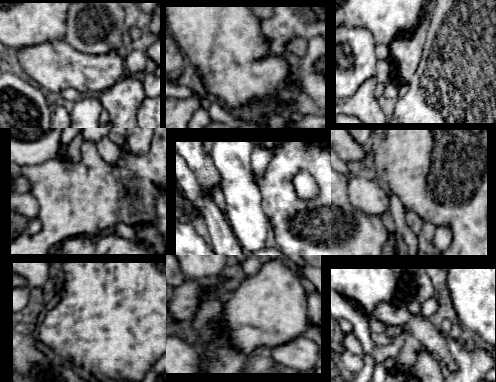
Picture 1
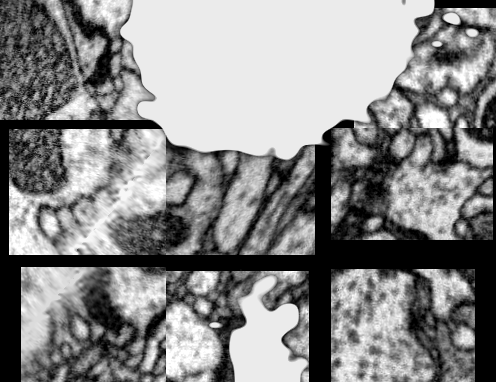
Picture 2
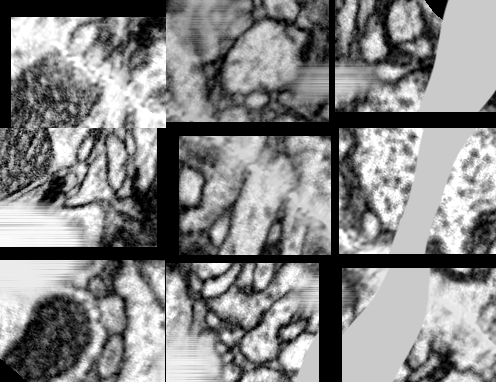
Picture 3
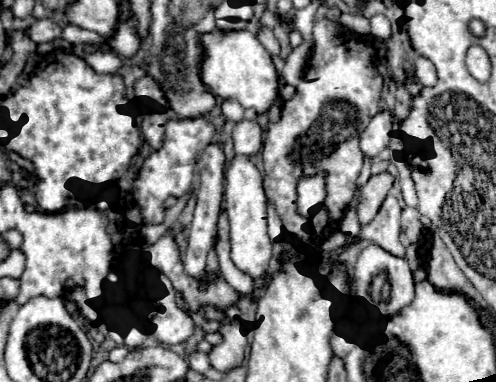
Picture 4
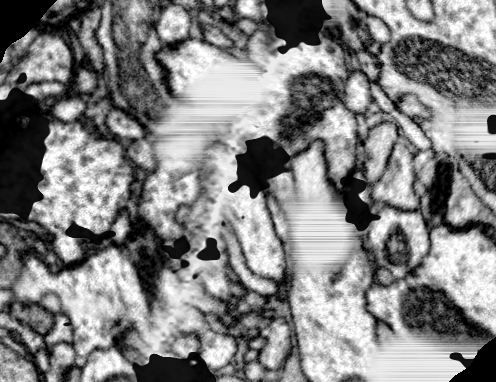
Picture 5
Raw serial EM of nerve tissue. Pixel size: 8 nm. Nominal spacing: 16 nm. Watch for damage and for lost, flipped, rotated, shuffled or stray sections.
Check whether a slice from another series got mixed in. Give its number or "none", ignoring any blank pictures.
none

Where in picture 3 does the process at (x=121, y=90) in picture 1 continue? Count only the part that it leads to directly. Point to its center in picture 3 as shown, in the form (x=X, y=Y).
(x=260, y=343)

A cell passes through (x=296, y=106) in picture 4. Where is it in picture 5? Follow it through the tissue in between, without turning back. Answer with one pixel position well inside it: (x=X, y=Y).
(x=300, y=102)

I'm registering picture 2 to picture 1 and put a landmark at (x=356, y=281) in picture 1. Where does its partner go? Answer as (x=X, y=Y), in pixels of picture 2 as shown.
(x=150, y=298)

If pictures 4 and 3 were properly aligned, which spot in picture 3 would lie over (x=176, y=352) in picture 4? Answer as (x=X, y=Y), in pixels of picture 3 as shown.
(x=250, y=368)

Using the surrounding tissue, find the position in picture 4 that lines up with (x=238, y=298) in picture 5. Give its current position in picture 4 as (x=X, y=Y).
(x=210, y=284)

